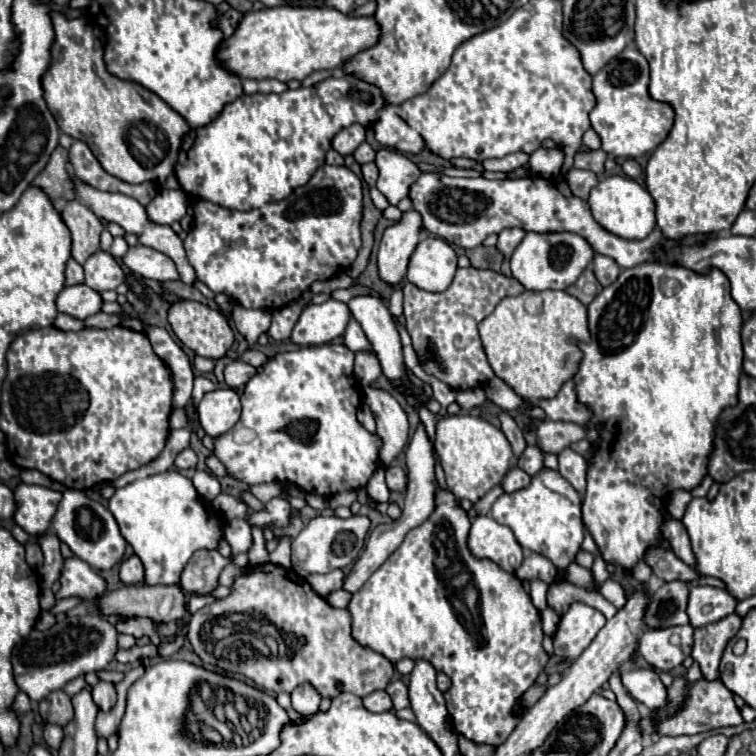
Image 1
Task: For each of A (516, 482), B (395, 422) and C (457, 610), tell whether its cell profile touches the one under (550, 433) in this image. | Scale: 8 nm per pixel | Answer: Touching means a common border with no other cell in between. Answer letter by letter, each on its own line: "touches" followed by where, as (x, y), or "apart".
A: apart
B: apart
C: apart

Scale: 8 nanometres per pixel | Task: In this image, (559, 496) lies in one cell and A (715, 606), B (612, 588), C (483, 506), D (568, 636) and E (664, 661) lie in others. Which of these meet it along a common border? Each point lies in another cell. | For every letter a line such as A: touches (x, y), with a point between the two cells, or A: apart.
A: apart
B: apart
C: touches (493, 503)
D: apart
E: apart

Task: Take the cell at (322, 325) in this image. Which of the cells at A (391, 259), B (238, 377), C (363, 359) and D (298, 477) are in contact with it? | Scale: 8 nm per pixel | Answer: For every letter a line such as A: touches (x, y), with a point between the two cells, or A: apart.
A: apart
B: apart
C: apart
D: touches (320, 344)

